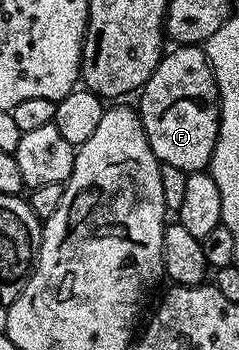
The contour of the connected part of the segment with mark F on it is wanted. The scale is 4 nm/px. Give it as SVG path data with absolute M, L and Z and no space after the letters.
M177 46L172 50L174 52L166 51L164 55L162 55L160 62L157 63L157 68L151 74L151 78L140 89L139 97L141 96L141 108L139 107L139 115L141 117L141 125L147 134L147 142L155 154L155 158L160 160L162 164L175 166L187 174L191 172L203 172L208 169L209 159L213 156L215 142L217 141L217 135L219 134L219 126L221 125L221 95L217 92L217 83L213 77L213 67L209 65L209 57L206 56L204 47Z

